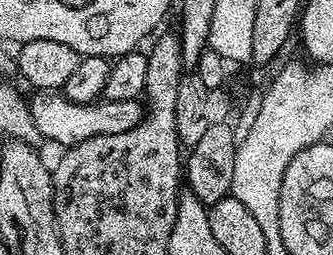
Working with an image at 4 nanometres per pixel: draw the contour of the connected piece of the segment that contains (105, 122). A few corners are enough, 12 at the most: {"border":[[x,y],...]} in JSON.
{"border":[[59,91],[30,94],[44,142],[70,147],[133,131],[139,101],[73,103]]}

